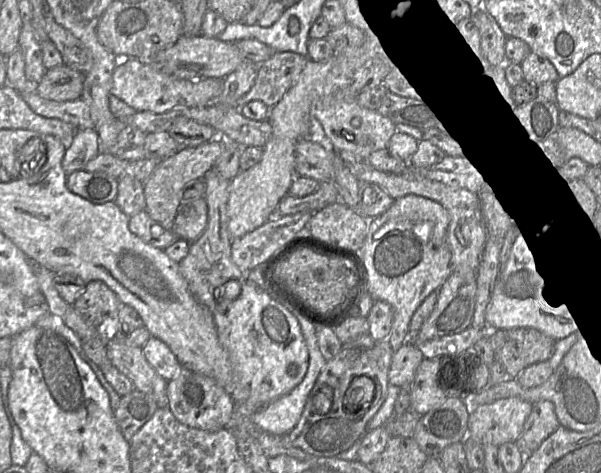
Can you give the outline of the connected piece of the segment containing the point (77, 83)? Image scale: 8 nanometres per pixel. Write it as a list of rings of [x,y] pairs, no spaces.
[[[62,64],[46,70],[33,88],[44,99],[71,101],[81,97],[84,79],[84,72]]]

